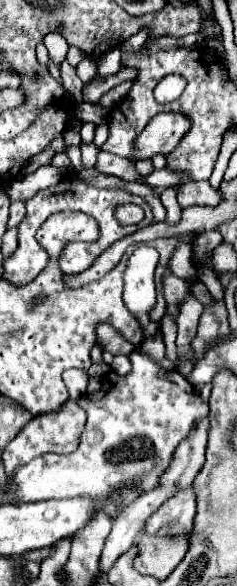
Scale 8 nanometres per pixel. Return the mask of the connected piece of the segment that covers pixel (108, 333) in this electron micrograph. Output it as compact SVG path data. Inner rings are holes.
M107 323L99 324L96 328L97 344L113 355L129 355L135 348L130 342L111 325Z

